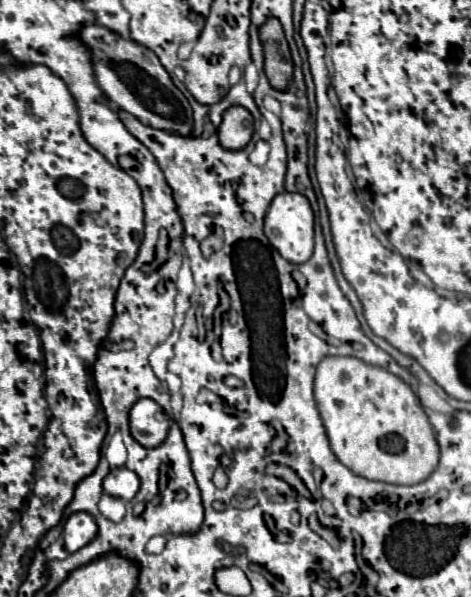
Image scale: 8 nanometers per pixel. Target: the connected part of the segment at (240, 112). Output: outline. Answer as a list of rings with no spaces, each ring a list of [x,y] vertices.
[[[234,106],[224,112],[224,120],[218,128],[218,140],[222,148],[236,152],[250,142],[252,132],[254,132],[252,114],[242,106]]]

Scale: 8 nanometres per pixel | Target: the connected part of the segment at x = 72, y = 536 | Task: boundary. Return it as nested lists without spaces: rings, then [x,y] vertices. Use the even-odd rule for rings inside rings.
[[[74,512],[64,524],[62,532],[66,552],[76,552],[78,548],[86,546],[86,542],[92,542],[96,534],[98,534],[96,520],[88,512]]]

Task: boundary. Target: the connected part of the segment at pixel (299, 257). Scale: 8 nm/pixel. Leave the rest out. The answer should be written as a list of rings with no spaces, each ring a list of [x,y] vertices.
[[[298,192],[278,194],[266,212],[264,234],[270,240],[270,244],[280,252],[282,258],[286,258],[292,264],[306,262],[314,250],[314,214],[306,196]]]

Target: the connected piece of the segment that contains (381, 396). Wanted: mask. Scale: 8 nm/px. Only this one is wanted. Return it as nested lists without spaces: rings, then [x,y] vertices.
[[[326,356],[316,368],[314,398],[332,452],[354,474],[390,484],[418,484],[438,466],[438,442],[408,384],[352,356]]]

